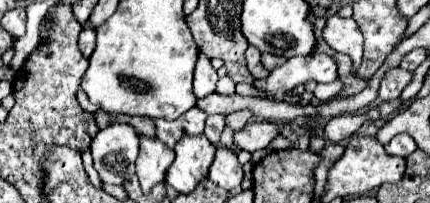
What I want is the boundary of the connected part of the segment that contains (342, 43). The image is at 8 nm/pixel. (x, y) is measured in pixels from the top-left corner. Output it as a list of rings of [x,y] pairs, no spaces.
[[[330,16],[328,24],[324,28],[324,40],[336,50],[344,52],[352,58],[352,78],[358,78],[356,70],[360,68],[362,62],[362,32],[354,18],[340,18],[340,16]]]

